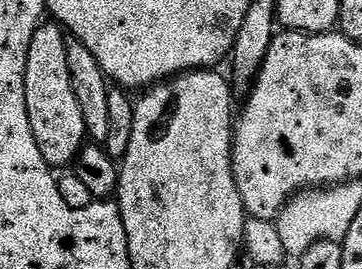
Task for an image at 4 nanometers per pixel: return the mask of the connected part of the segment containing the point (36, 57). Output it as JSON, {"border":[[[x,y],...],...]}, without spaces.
{"border":[[[55,20],[45,21],[34,32],[30,40],[30,56],[26,56],[26,112],[30,112],[30,128],[34,128],[34,140],[38,140],[38,148],[42,156],[53,168],[68,168],[75,163],[80,149],[86,144],[86,120],[82,120],[82,108],[78,104],[78,96],[74,94],[74,84],[70,80],[70,63],[66,60],[66,31]]]}

